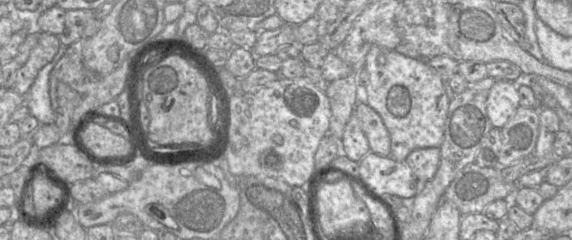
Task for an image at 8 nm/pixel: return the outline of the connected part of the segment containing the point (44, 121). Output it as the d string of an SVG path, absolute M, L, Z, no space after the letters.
M60 46L51 62L38 72L30 90L25 96L25 104L29 109L30 115L34 116L40 125L49 125L55 122L49 94L50 73L62 58L66 48L66 46Z

